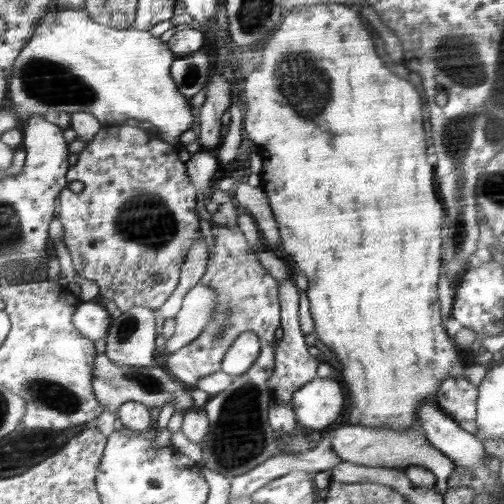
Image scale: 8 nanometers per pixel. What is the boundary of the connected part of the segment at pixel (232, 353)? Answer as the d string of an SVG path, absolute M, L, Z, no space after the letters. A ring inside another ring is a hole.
M253 332L242 333L226 355L223 364L224 372L235 377L249 372L261 354L260 339L261 337Z

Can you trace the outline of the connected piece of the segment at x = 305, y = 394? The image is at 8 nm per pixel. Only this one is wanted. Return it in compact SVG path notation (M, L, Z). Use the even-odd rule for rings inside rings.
M314 378L292 396L292 408L299 424L322 430L340 416L344 408L344 392L336 378Z

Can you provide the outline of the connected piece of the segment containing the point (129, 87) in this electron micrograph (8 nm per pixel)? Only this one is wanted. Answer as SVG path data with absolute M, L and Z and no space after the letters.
M54 5L52 11L42 18L41 26L37 29L37 33L34 36L33 41L26 46L21 57L18 58L16 65L12 68L10 73L10 90L12 100L18 105L18 111L22 113L22 118L28 120L32 116L42 116L42 113L48 113L50 111L69 112L75 115L76 113L92 113L96 114L102 122L103 126L117 126L118 124L125 124L128 118L134 118L139 121L148 121L155 126L155 132L160 135L161 138L168 141L171 145L180 143L180 136L188 130L196 129L196 114L194 114L194 108L197 106L194 104L193 99L186 97L181 92L181 87L178 86L176 80L173 78L173 66L174 62L178 60L177 55L172 51L169 44L162 42L162 38L154 36L150 30L137 30L135 27L128 28L127 30L116 29L107 25L102 25L92 18L87 11L82 10L64 10L57 9L57 5Z

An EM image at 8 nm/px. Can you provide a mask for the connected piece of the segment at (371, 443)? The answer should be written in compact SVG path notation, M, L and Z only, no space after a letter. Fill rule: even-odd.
M355 424L342 426L334 432L332 438L332 450L340 456L340 460L354 464L372 467L388 467L391 469L407 468L411 465L426 467L431 470L437 478L436 490L444 495L447 490L447 480L453 471L455 462L450 460L440 449L437 449L425 437L422 429L402 429L394 431L390 427L370 427Z

